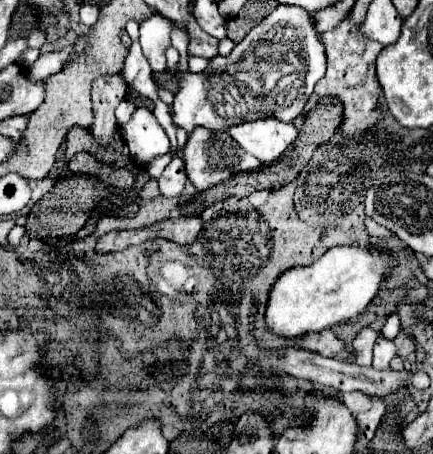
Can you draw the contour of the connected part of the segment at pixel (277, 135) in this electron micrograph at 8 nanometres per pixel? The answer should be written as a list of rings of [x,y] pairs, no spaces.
[[[276,118],[244,122],[228,128],[228,134],[260,162],[274,162],[296,138],[298,128],[290,122],[280,122]]]

